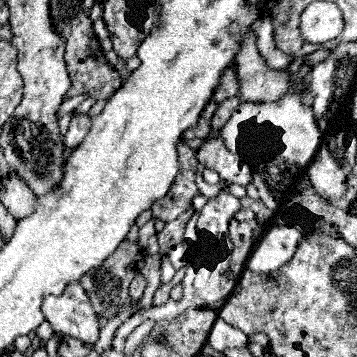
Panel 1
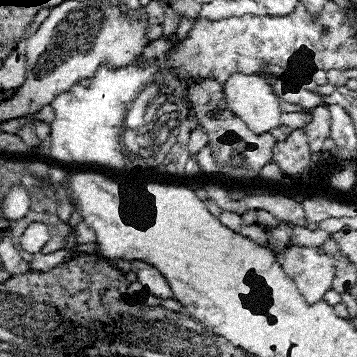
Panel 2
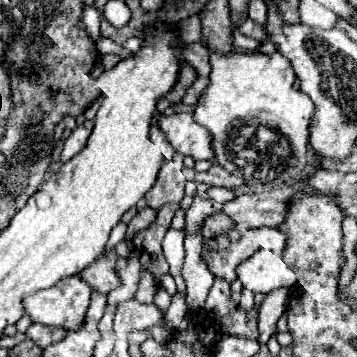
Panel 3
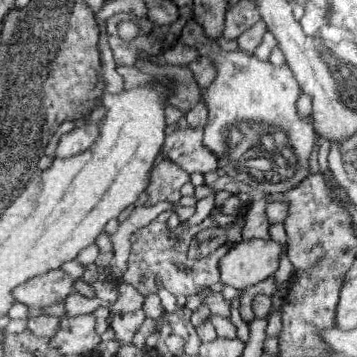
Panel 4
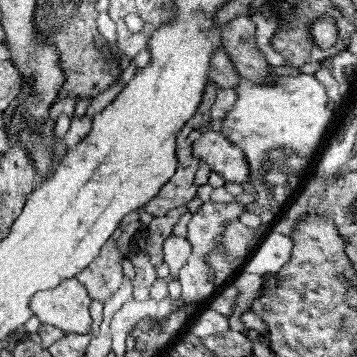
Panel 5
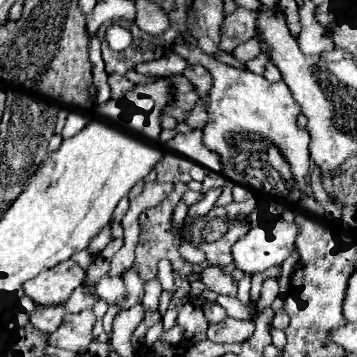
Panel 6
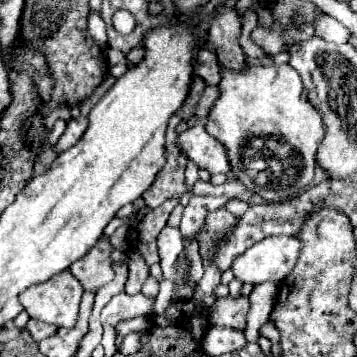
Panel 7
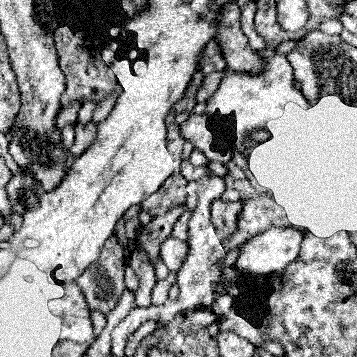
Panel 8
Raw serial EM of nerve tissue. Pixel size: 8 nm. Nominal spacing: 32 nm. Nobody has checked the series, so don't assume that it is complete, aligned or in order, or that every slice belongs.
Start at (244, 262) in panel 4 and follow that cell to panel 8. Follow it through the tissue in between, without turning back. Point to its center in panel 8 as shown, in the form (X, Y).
(270, 253)

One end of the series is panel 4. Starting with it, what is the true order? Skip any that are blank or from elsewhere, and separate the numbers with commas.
4, 6, 2, 3, 7, 5, 8, 1

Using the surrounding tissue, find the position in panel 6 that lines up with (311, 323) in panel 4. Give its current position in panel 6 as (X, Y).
(315, 318)

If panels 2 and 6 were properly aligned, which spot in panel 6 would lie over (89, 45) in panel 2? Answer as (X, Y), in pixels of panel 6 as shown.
(334, 127)

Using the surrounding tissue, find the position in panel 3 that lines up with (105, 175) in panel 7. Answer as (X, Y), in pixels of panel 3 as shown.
(109, 176)

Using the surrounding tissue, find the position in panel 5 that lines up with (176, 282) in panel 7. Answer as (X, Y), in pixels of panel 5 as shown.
(186, 288)

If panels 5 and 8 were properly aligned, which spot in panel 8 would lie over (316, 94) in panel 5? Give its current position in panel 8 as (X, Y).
(286, 74)

